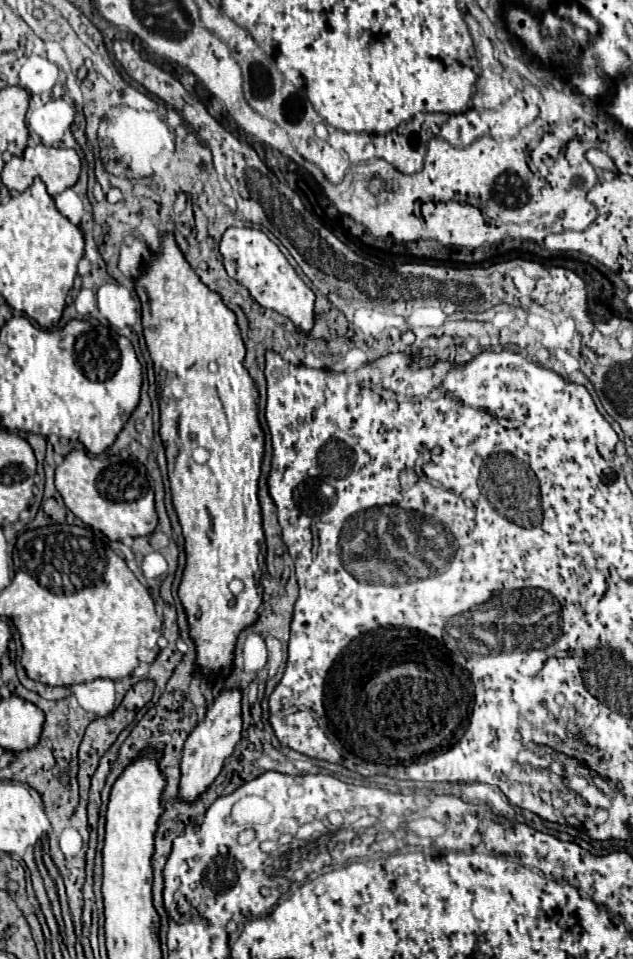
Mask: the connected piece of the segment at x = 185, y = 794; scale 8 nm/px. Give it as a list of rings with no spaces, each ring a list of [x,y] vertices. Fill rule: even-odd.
[[[240,687],[222,689],[214,697],[214,701],[208,705],[204,721],[200,721],[196,725],[196,729],[188,735],[188,739],[184,743],[184,757],[180,763],[182,799],[192,803],[198,799],[198,795],[202,791],[206,791],[210,787],[210,783],[222,771],[224,761],[232,755],[236,743],[240,741],[240,731],[242,731],[242,691],[240,691]]]

